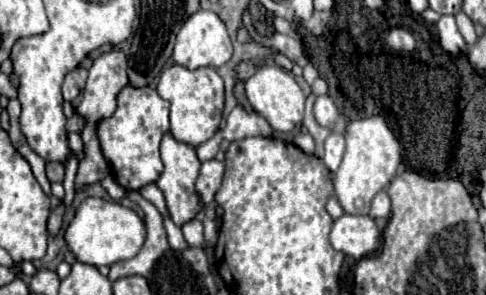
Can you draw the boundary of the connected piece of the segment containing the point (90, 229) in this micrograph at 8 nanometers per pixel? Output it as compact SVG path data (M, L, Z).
M88 197L76 211L72 223L68 225L66 233L68 249L74 253L74 257L80 263L88 265L112 265L122 259L134 257L144 241L146 241L146 225L144 219L138 217L138 213L130 207L124 207L116 201L104 201Z

